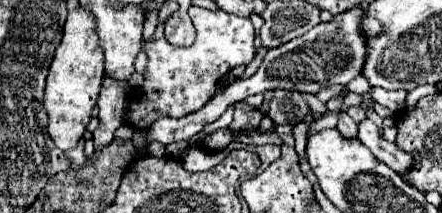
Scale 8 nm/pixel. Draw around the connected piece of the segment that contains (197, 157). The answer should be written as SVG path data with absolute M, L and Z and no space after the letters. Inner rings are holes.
M231 143L224 150L217 152L201 151L199 147L191 147L191 149L183 155L183 159L181 159L183 169L189 171L189 173L209 171L211 167L215 167L215 165L225 159L226 154L229 154L234 148L234 143Z

